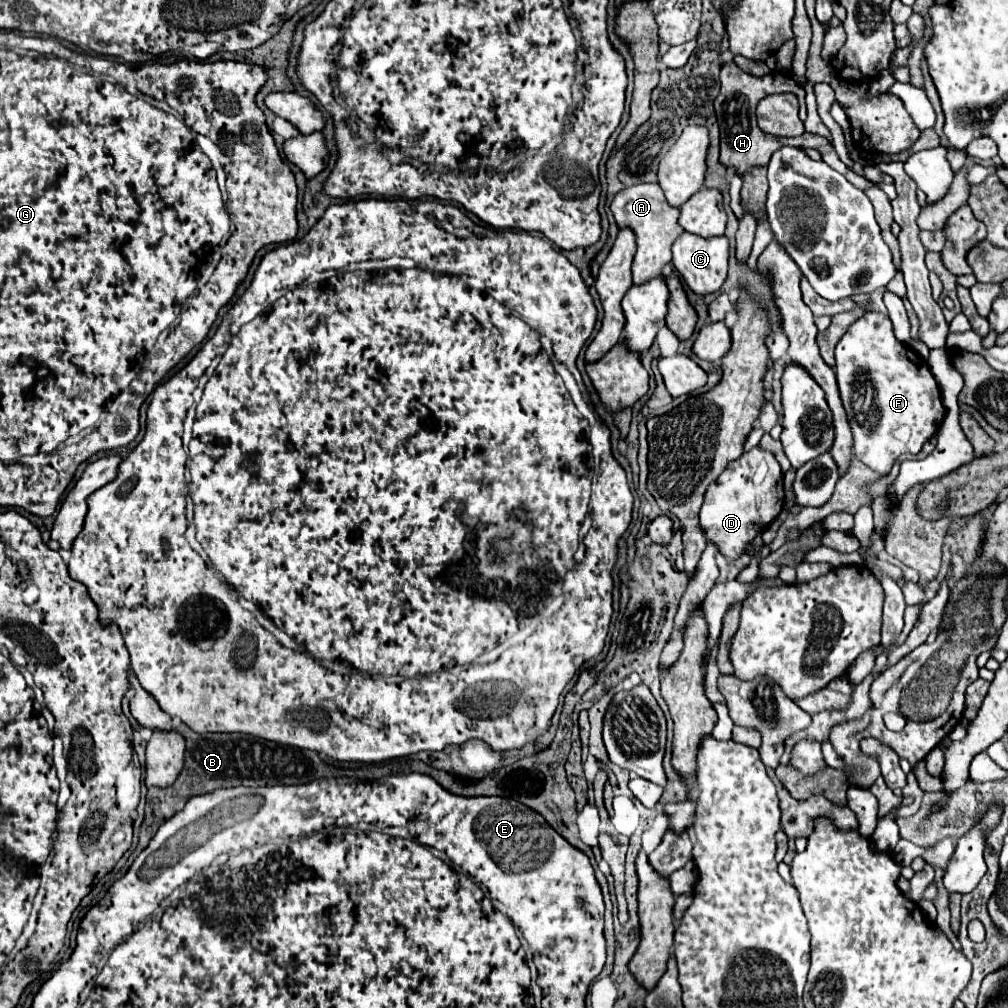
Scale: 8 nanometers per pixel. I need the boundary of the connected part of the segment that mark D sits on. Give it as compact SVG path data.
M759 445L753 447L751 451L743 453L739 459L735 459L733 463L727 465L727 469L719 475L719 479L715 483L711 483L707 495L705 495L705 501L703 501L703 507L701 507L701 527L705 527L705 535L709 541L717 543L721 553L727 557L727 559L735 559L743 553L745 545L761 531L767 529L767 525L779 515L779 511L783 509L785 505L785 491L783 491L783 471L777 463L777 459L773 457L771 451L765 451L761 449Z

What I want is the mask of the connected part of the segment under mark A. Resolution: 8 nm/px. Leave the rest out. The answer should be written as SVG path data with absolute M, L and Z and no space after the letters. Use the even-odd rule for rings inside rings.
M639 183L619 191L611 203L611 211L619 227L631 227L637 237L637 253L633 259L633 283L645 283L661 275L663 267L671 261L671 245L683 233L677 223L679 209L669 205L659 183Z

